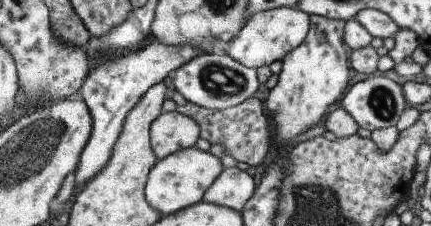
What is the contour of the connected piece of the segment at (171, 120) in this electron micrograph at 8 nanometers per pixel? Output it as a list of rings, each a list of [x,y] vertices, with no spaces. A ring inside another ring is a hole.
[[[175,111],[161,113],[151,123],[148,132],[151,152],[157,160],[194,147],[198,136],[198,126],[189,117]]]

